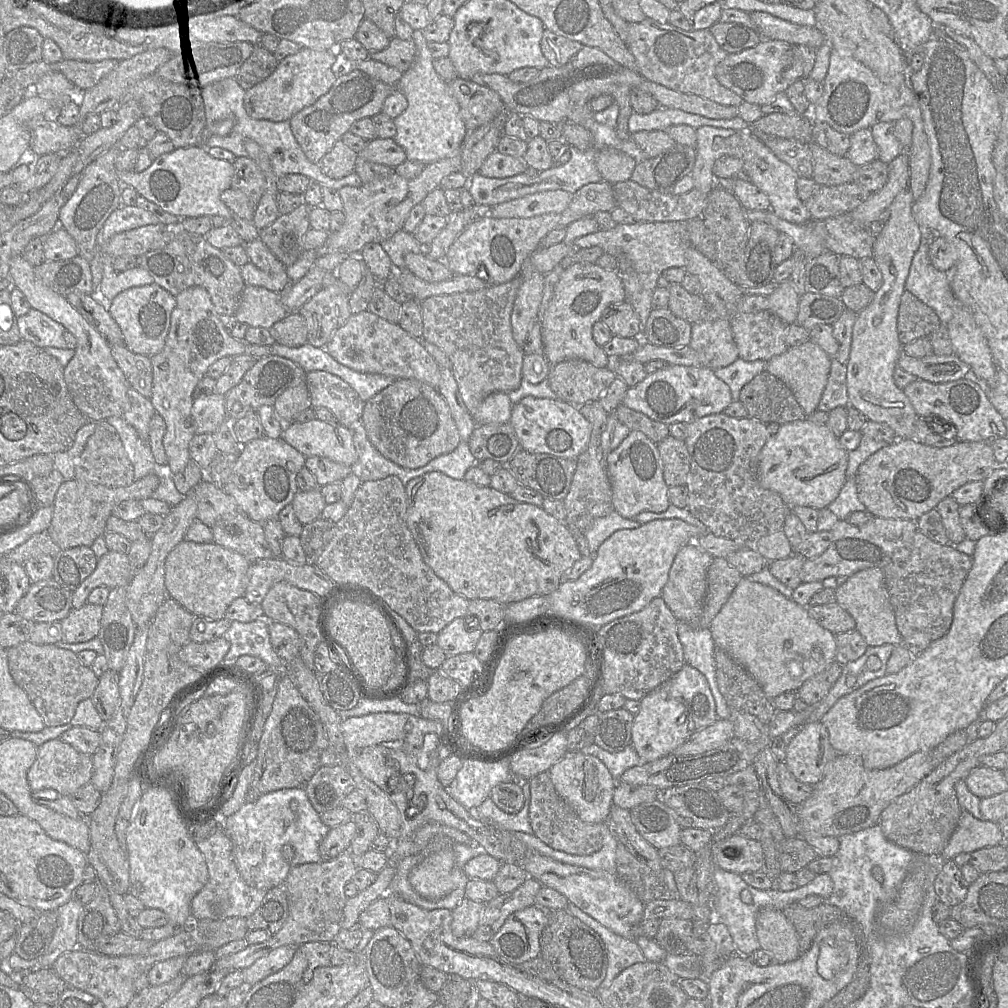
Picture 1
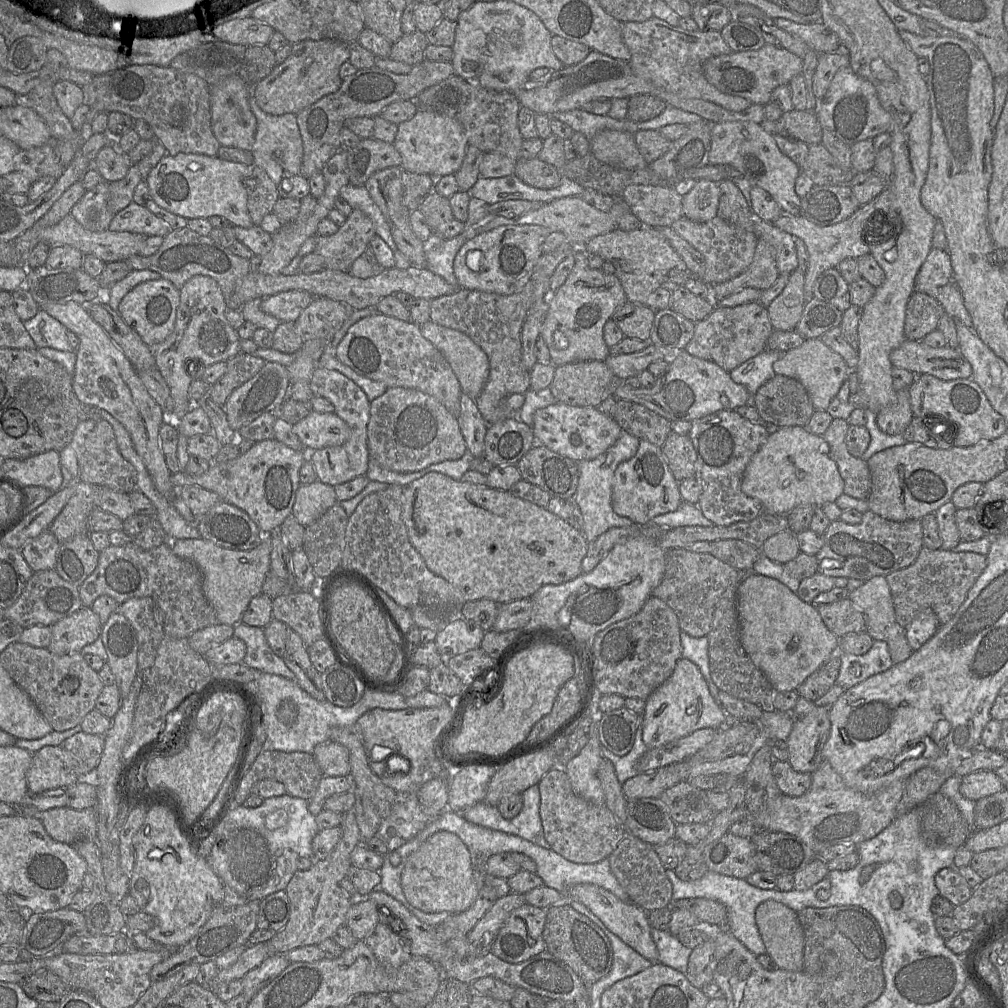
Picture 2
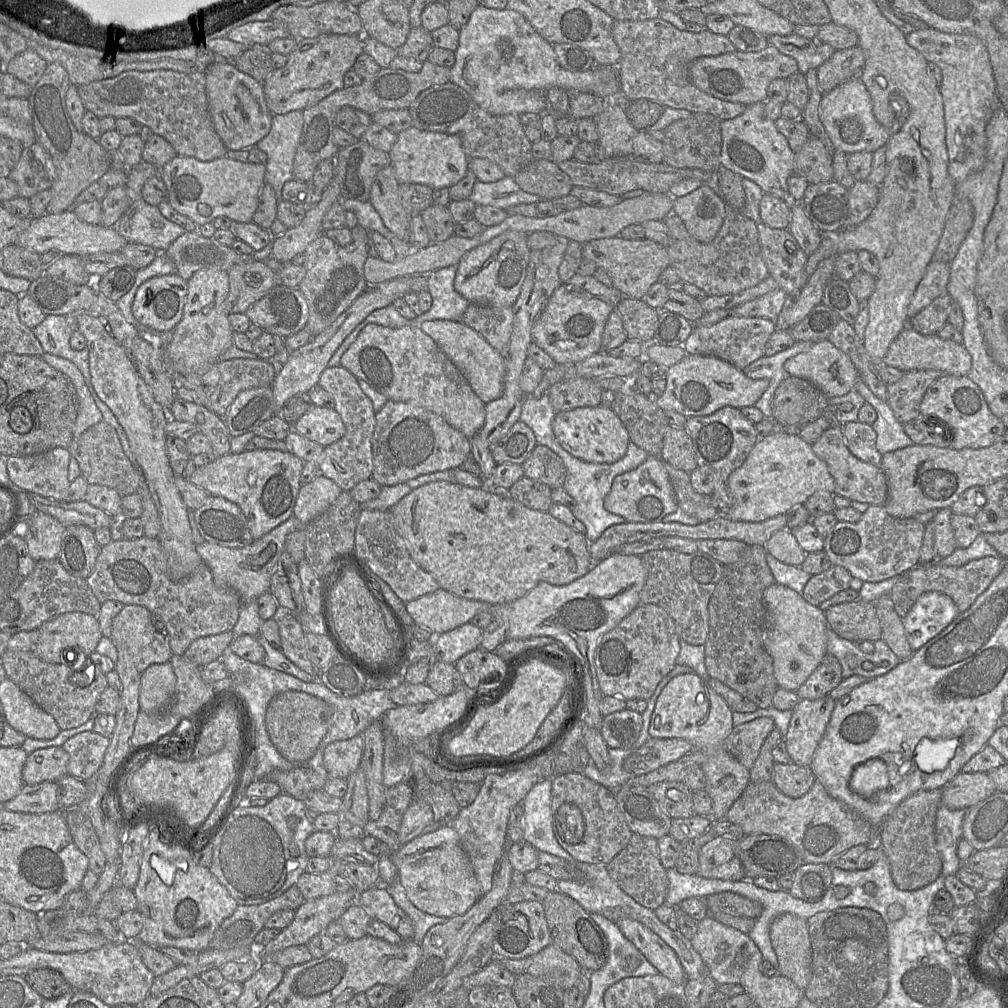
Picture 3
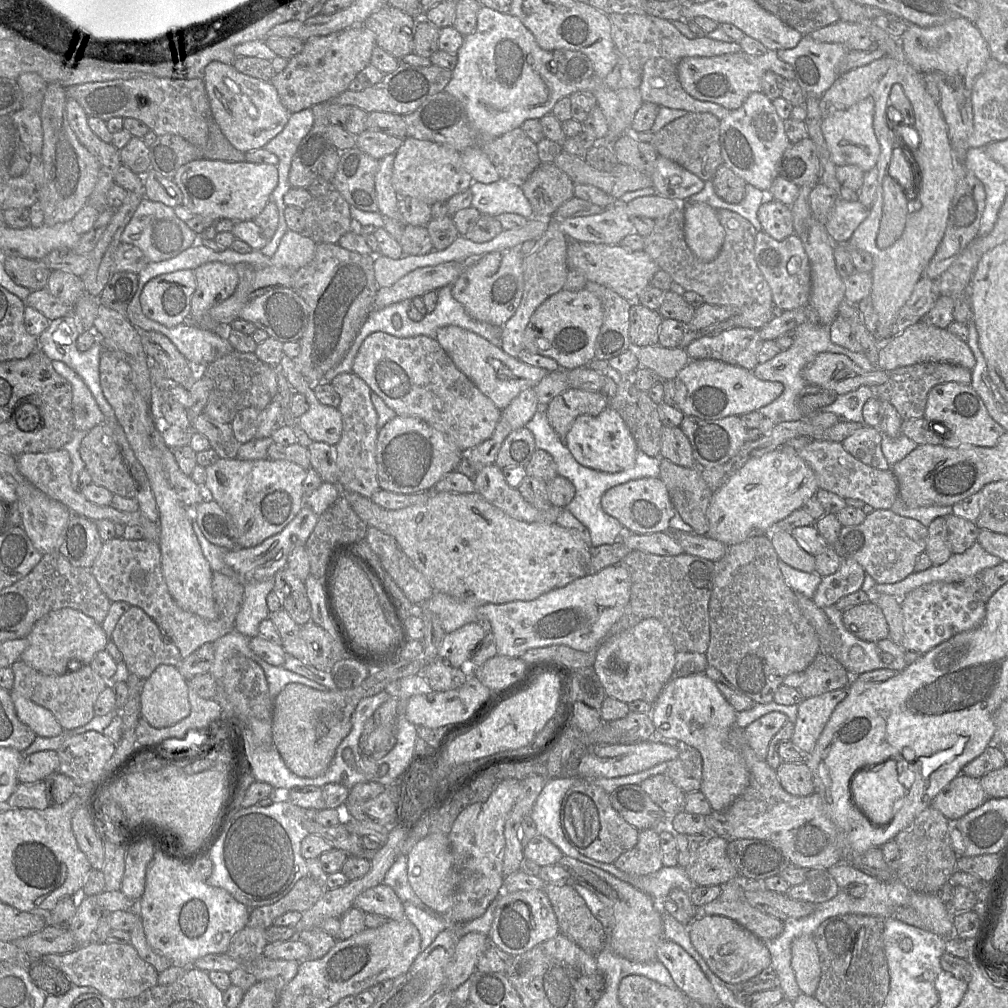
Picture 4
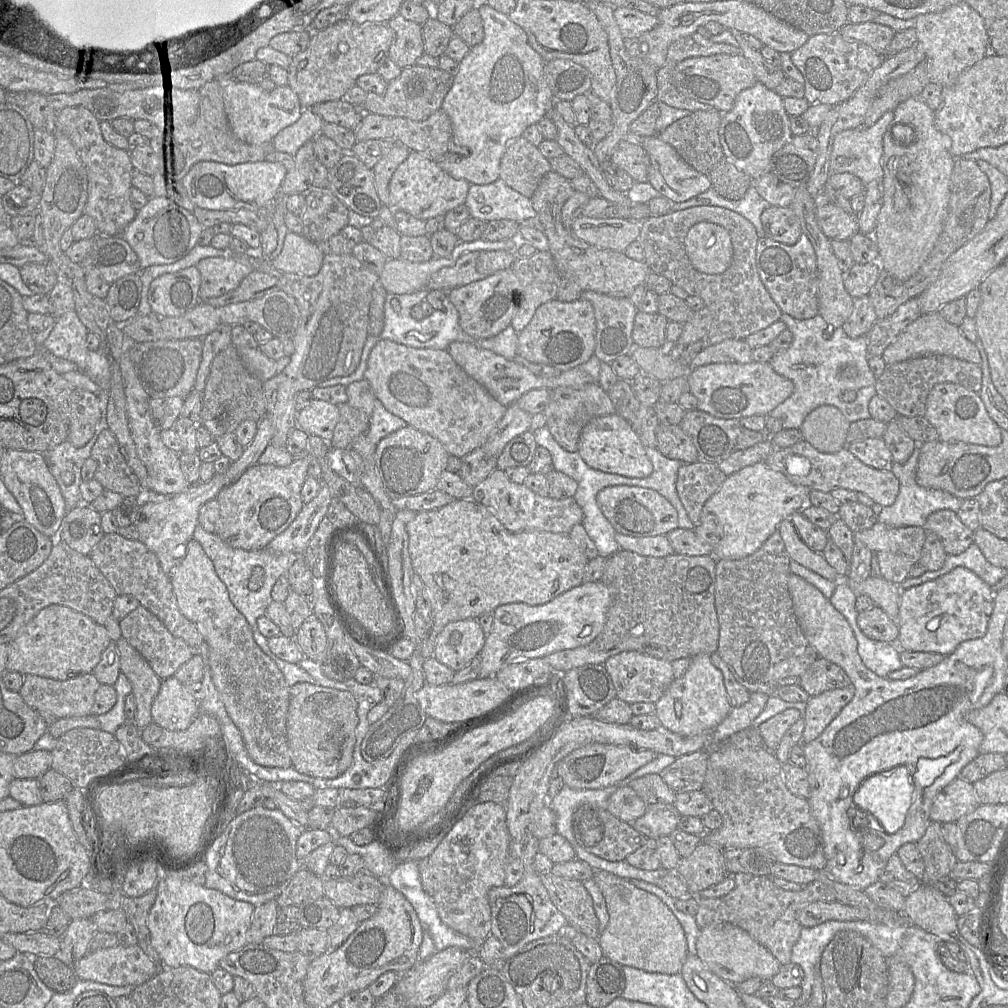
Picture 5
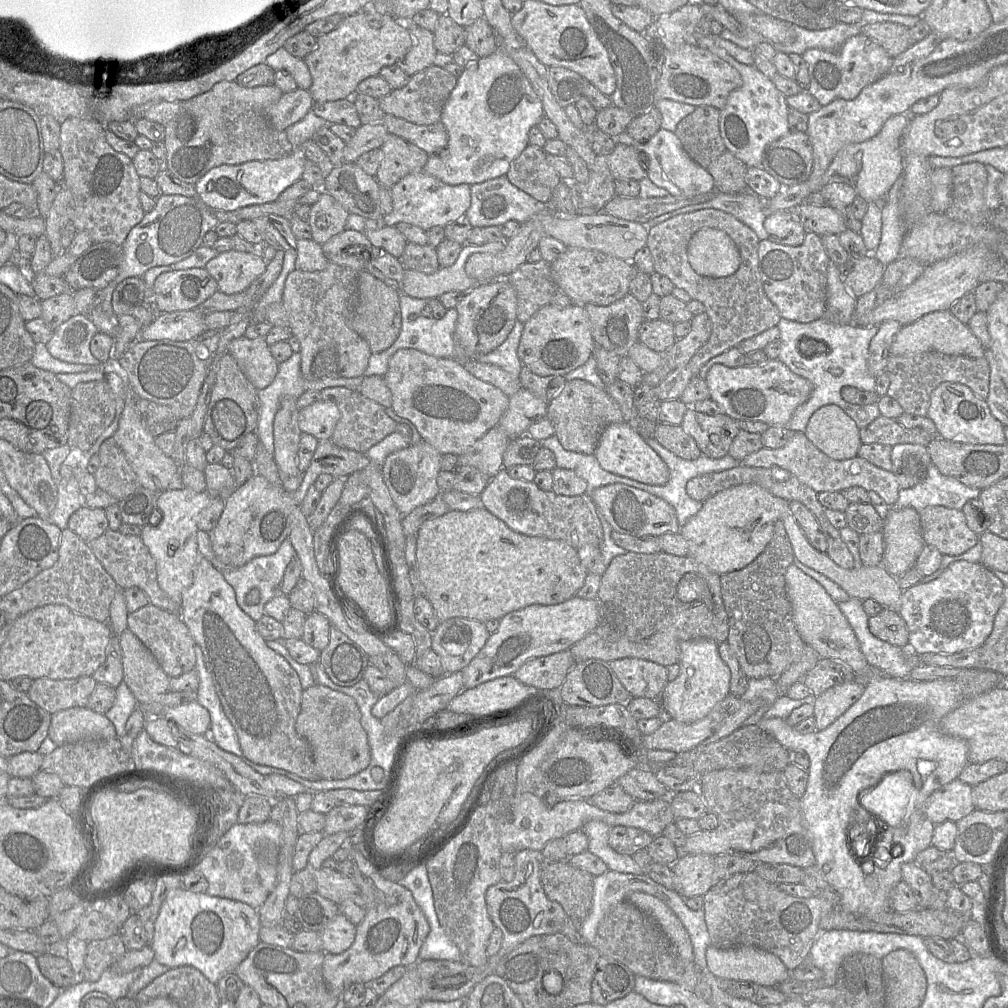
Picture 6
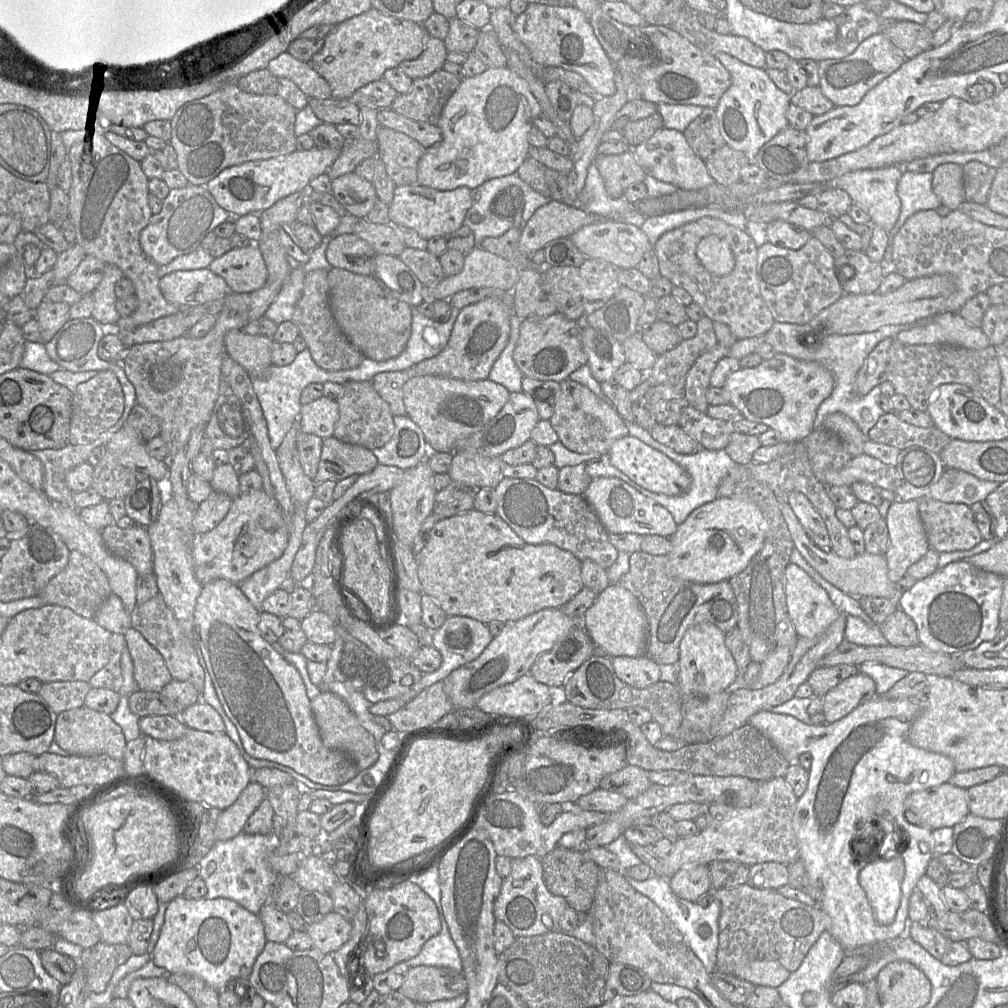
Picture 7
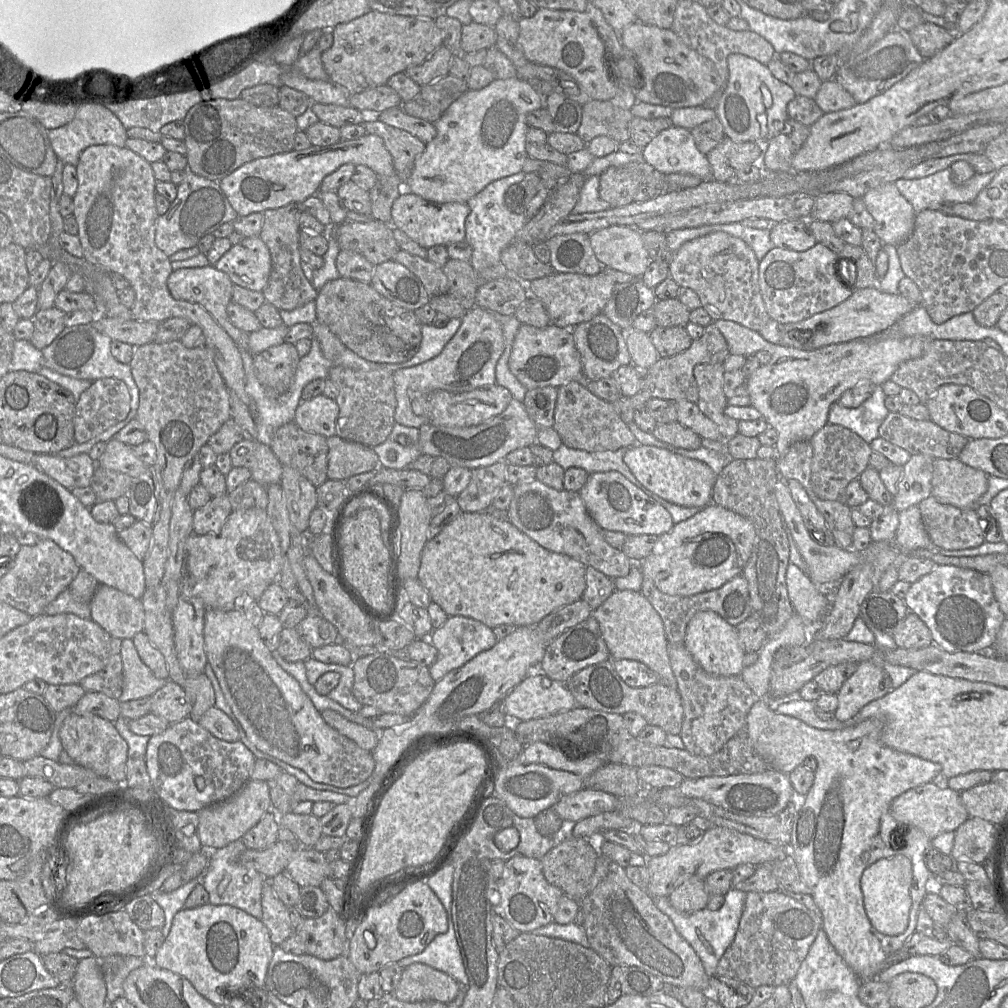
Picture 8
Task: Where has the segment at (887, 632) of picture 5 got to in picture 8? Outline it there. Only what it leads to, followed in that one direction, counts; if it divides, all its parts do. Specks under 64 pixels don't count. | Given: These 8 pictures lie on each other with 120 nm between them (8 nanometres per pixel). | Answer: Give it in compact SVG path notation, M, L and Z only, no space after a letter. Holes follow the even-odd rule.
M909 612L892 634L900 648L921 648L933 643L928 626L914 612Z

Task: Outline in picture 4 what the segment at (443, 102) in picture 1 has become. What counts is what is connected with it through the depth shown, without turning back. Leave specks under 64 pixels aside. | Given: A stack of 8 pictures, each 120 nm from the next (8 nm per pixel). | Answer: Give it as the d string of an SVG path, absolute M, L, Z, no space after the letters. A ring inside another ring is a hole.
M407 136L395 153L392 185L398 197L413 197L433 205L467 190L474 181L463 167L460 153L450 147Z

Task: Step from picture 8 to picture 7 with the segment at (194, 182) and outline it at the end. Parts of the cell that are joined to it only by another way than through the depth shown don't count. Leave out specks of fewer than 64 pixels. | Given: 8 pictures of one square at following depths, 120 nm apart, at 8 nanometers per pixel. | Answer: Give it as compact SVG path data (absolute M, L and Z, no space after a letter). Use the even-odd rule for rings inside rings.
M189 184L183 188L170 189L167 197L163 199L161 211L153 214L148 225L141 231L140 245L146 256L160 267L197 249L209 232L231 217L232 215L216 202L205 185Z

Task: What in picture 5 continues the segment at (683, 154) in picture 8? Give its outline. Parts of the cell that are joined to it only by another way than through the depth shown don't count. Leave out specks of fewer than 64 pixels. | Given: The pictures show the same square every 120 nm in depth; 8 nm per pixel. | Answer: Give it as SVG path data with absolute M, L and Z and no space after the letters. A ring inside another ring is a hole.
M657 135L645 137L642 145L650 158L648 181L661 196L684 202L712 187L709 175L695 170Z

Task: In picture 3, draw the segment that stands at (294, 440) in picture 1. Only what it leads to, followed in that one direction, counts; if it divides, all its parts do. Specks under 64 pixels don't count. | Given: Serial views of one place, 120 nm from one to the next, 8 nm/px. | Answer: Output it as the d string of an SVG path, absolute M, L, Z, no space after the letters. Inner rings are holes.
M312 405L293 424L293 429L325 447L341 439L346 432L342 418L334 409L317 405Z

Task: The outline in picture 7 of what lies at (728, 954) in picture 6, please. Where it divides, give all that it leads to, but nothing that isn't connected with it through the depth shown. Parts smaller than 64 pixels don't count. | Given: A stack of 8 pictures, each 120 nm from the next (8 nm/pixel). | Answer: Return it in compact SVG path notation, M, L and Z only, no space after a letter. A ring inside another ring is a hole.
M755 960L734 971L737 978L751 982L755 986L778 988L791 972L775 960Z

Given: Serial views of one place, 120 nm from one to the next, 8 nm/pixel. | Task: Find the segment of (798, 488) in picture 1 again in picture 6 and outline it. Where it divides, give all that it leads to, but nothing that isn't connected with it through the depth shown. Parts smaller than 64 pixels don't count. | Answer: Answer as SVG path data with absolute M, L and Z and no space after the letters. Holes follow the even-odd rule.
M740 484L722 490L708 498L696 515L680 527L679 533L691 544L691 556L710 571L723 575L740 570L754 561L773 536L775 522L789 511L789 501L776 497L755 484Z

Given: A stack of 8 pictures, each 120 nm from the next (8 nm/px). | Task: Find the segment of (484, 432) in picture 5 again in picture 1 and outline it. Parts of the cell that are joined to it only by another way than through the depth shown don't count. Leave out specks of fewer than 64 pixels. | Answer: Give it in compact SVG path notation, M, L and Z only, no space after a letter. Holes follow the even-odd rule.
M368 310L351 314L332 335L325 349L338 362L359 372L384 374L395 379L412 378L436 389L440 381L439 366L421 339L410 335L398 323L389 322Z

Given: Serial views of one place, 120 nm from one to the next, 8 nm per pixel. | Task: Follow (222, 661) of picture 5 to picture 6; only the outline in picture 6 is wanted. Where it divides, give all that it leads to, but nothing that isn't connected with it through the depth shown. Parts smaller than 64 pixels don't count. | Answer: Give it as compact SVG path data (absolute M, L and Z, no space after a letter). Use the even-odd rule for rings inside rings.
M202 556L194 569L192 584L182 594L180 616L202 649L206 669L212 678L222 709L237 732L244 755L256 764L282 768L308 780L320 780L311 748L295 729L303 693L297 672L283 656L267 646L257 630L256 622L238 605L233 587Z

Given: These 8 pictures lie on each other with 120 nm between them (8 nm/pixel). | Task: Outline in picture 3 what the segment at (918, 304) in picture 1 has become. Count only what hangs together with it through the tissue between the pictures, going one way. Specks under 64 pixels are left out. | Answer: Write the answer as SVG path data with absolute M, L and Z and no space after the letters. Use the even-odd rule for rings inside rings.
M948 293L937 297L909 319L909 326L922 335L936 334L947 322L951 301Z

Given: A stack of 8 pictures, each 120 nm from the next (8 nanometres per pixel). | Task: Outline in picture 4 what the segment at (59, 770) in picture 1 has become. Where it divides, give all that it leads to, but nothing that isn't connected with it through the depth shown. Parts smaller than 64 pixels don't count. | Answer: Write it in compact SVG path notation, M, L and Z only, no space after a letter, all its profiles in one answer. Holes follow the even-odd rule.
M44 750L34 752L28 756L23 755L23 760L18 770L19 783L33 783L44 779L58 771L59 756L57 751Z

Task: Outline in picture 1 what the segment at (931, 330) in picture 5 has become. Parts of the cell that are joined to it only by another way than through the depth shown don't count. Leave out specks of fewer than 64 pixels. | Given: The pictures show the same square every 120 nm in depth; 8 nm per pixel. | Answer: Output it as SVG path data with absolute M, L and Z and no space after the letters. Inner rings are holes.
M901 353L897 367L933 383L945 383L969 377L970 368L955 355L937 356L928 355L915 358Z

